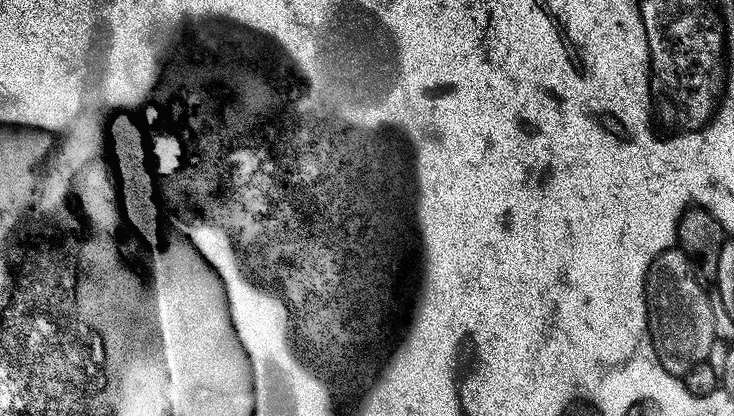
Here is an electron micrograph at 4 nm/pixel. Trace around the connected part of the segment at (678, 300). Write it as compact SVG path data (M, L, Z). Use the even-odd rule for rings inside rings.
M679 247L668 248L648 267L644 279L644 301L648 307L648 329L654 346L654 354L658 354L658 362L671 376L683 377L694 366L705 363L712 352L712 343L716 340L716 316L712 313L714 300L708 297L705 285L698 279L690 258L681 252Z

